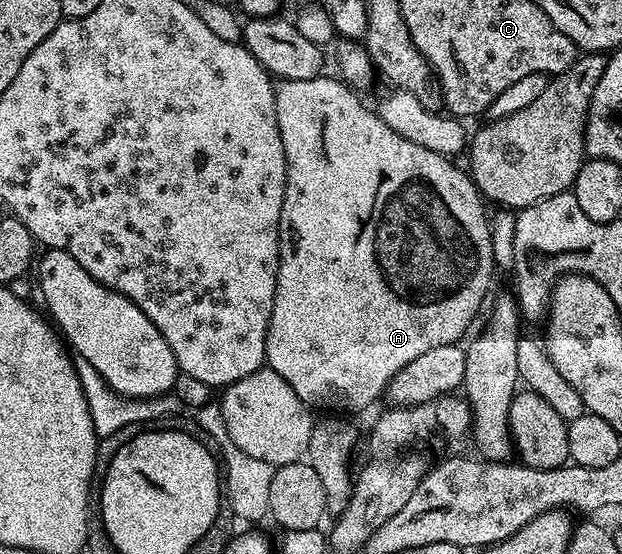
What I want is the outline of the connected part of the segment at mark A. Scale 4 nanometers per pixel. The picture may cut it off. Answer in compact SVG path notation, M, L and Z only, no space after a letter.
M321 75L314 79L298 79L297 81L280 81L275 86L276 91L276 118L278 119L278 131L282 135L282 147L286 155L286 191L282 199L282 215L280 216L280 262L278 263L278 279L276 280L276 290L274 291L274 307L270 311L270 323L266 331L266 351L264 352L264 360L267 368L273 369L278 375L286 379L290 387L301 399L302 403L311 407L313 410L326 409L322 411L335 411L340 415L352 415L359 409L368 409L376 400L383 398L388 391L390 379L394 379L398 375L398 371L402 371L402 367L406 367L406 363L418 359L418 355L430 351L430 347L442 347L443 345L455 345L461 340L460 336L467 331L472 325L472 320L480 313L480 308L484 305L484 296L488 293L488 288L492 285L492 273L494 274L494 266L491 255L491 231L489 214L484 214L486 202L480 195L479 189L472 182L471 176L463 168L459 169L455 165L456 161L449 159L442 154L436 154L434 151L427 150L426 147L418 146L416 143L402 138L394 131L388 128L381 119L371 110L360 102L361 94L352 86L344 84L343 81L335 76L327 77Z

